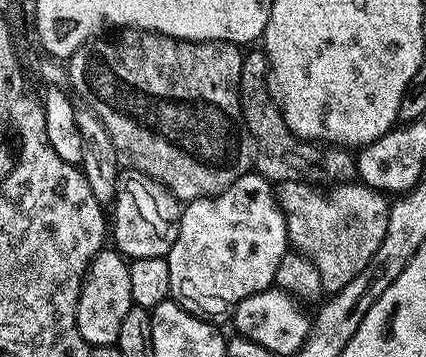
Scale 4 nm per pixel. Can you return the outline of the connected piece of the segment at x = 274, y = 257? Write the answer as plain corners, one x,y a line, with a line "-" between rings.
249,173
238,177
238,181
234,181
234,185
230,185
230,189
226,189
217,195
211,195
208,199
193,199
180,212
180,228
178,229
178,237
174,241
174,245
168,250
166,256
168,268
170,269
170,296
181,307
188,310
191,315
199,315
201,317
216,317
212,315
228,315
231,316
243,299
250,297
254,293
262,293
269,290
275,284
276,274
278,273
278,265
282,261
282,257
288,254
290,244
288,242
288,230
286,229
286,221
284,214
280,208
280,204
276,202
274,187
269,180
265,179
259,173

